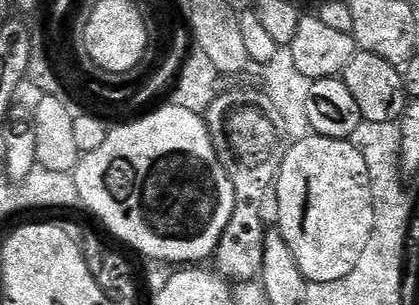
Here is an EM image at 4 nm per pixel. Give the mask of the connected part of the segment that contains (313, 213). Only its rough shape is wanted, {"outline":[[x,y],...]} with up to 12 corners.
{"outline":[[310,134],[274,185],[308,283],[354,270],[374,228],[355,143]]}

